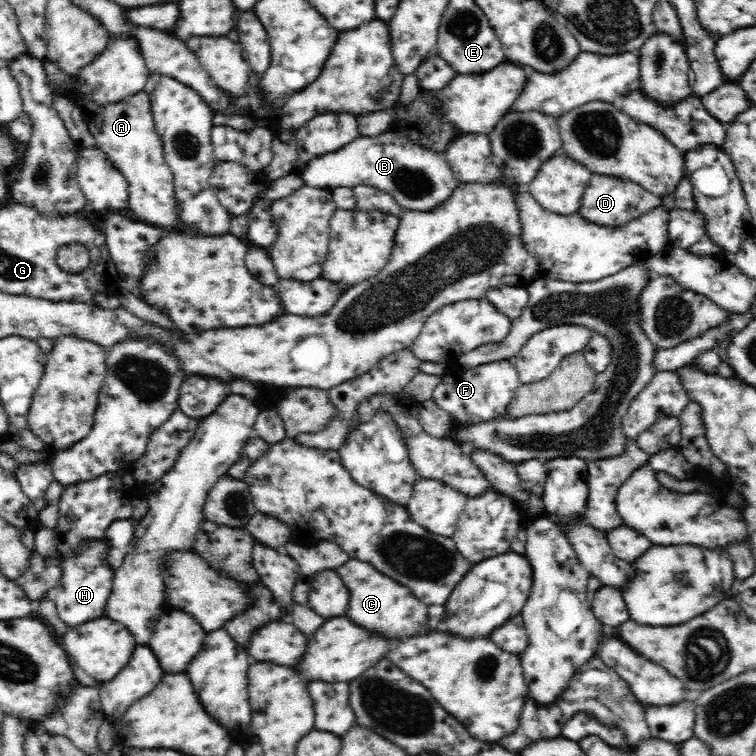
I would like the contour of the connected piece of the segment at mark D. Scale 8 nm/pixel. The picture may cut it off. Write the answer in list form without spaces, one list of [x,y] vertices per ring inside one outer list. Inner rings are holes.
[[[593,174],[584,192],[579,214],[587,222],[602,226],[618,226],[640,219],[650,210],[661,207],[661,198],[627,179]]]

